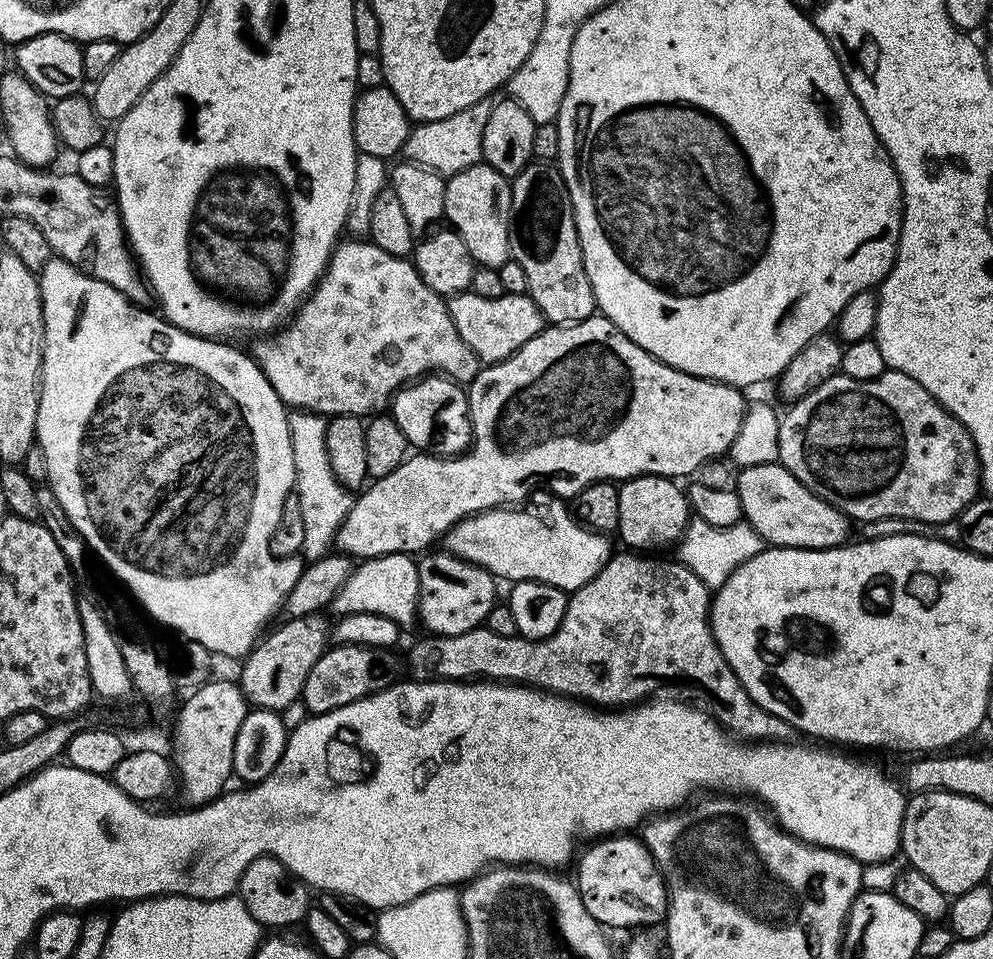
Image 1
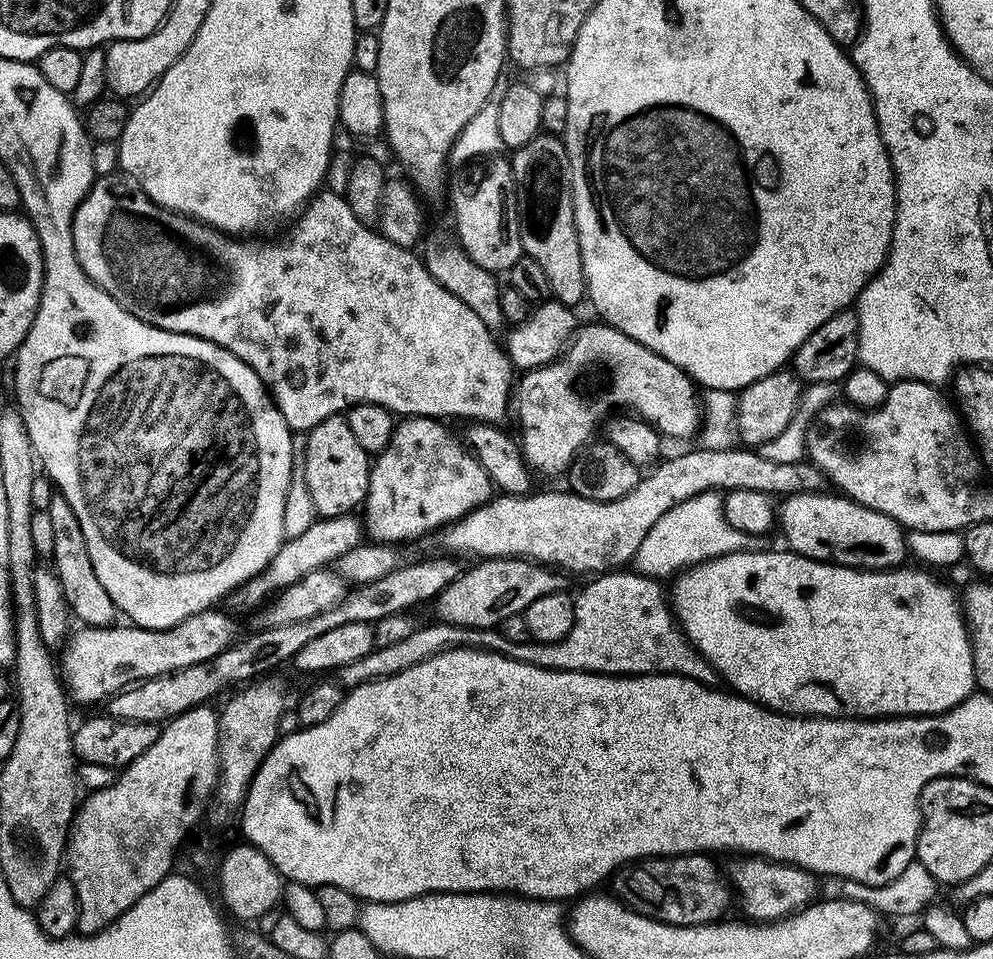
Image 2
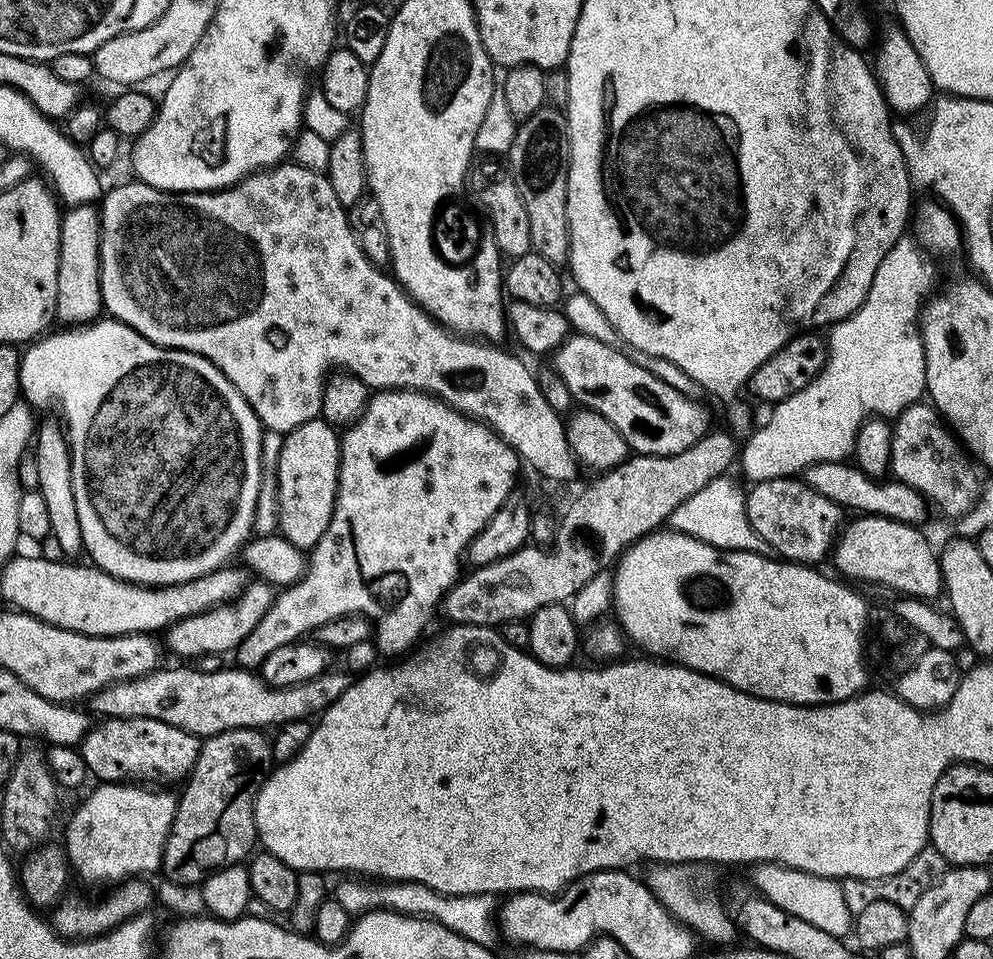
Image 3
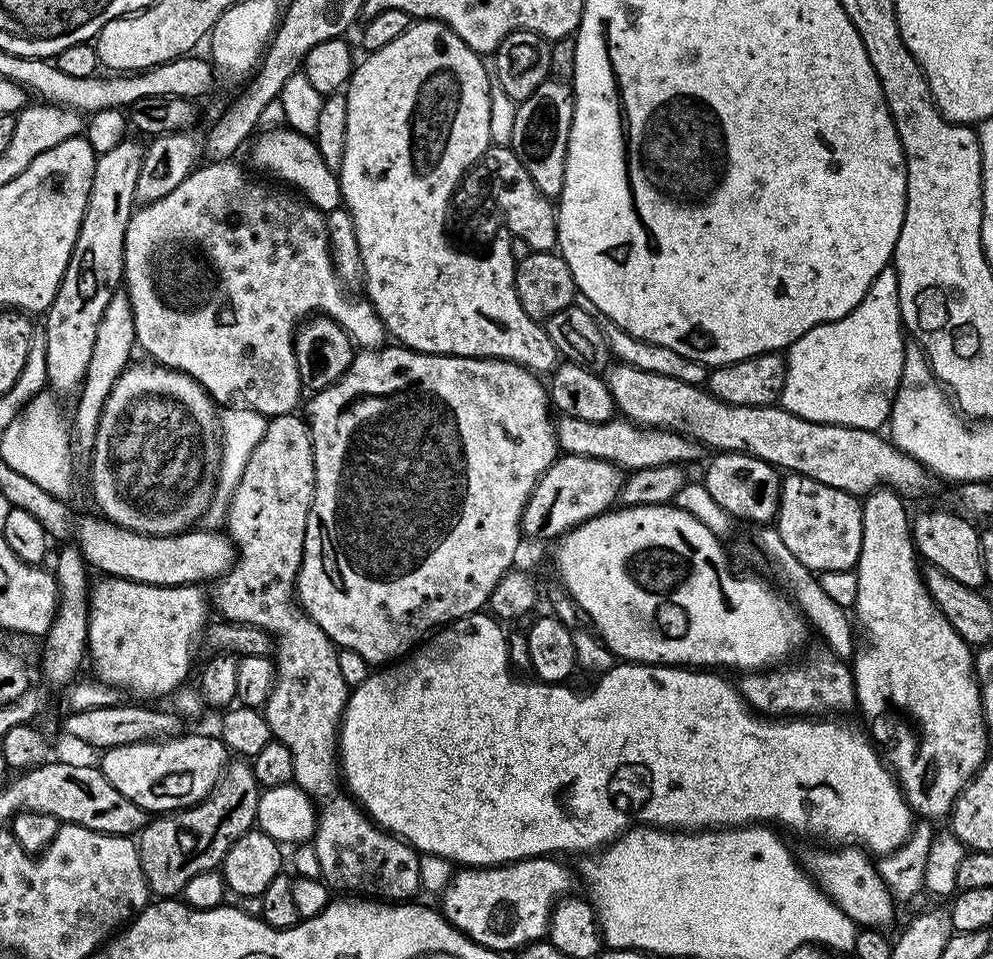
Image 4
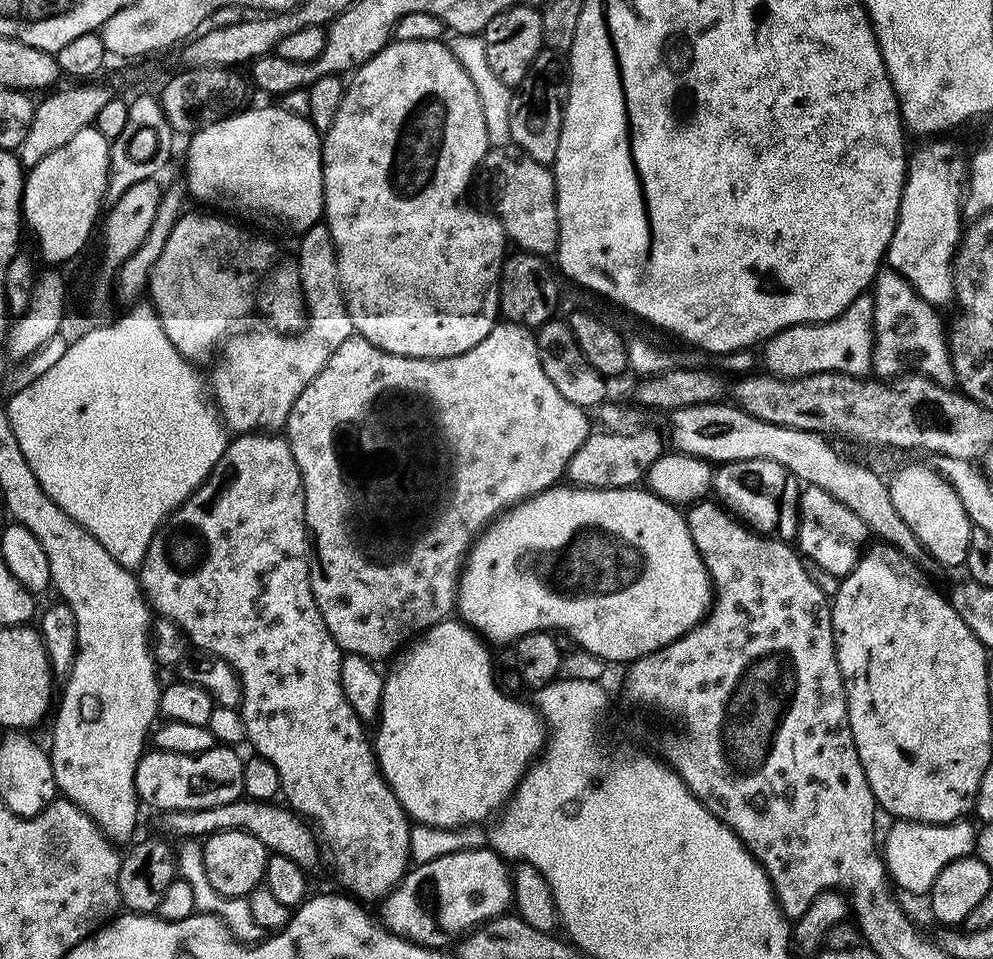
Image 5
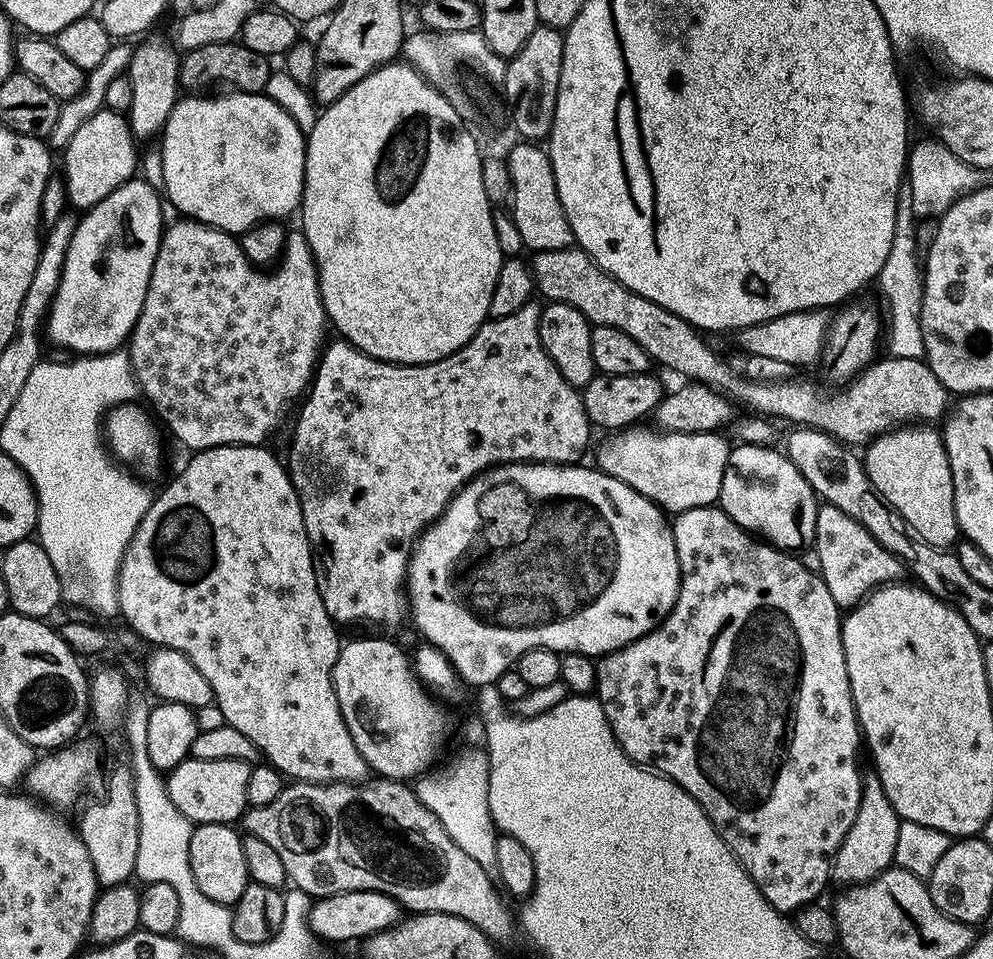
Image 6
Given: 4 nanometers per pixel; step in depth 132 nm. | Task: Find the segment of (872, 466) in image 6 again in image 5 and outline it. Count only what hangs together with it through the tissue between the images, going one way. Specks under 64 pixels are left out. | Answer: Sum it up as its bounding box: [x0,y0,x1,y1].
[887,466,974,569]

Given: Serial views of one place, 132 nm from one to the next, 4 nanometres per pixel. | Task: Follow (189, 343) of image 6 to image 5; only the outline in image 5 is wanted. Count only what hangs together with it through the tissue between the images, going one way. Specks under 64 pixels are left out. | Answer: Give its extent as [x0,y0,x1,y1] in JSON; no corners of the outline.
[210,223,354,433]

